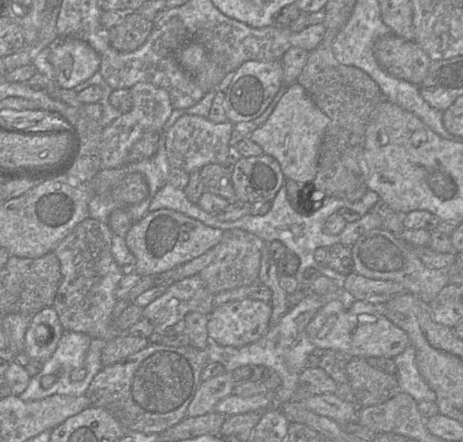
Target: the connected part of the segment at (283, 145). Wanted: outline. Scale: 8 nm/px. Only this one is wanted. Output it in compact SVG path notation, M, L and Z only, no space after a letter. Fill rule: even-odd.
M289 85L264 124L248 137L258 144L266 155L275 158L285 179L312 183L316 176L321 143L330 124L329 117L318 108L302 85Z

